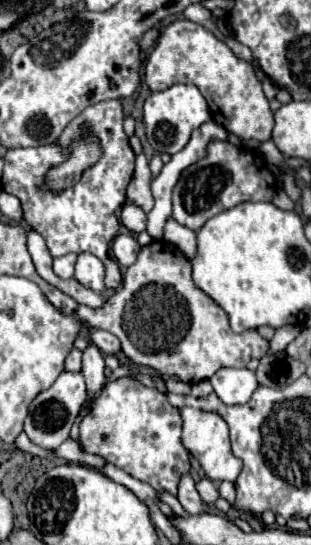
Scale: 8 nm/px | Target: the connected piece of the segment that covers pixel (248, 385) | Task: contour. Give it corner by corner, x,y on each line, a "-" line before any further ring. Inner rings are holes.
220,368
210,384
224,404
246,404
258,388
256,374
248,368

